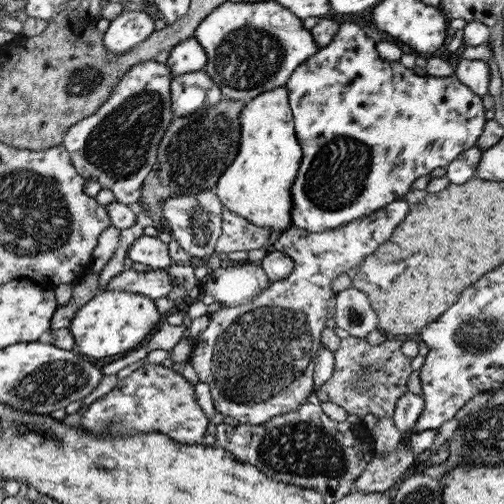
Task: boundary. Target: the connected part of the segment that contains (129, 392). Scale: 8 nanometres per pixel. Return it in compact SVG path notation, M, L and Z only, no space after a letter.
M145 363L129 376L117 379L115 387L93 402L81 416L79 425L88 433L104 437L134 436L156 431L182 444L202 444L209 418L195 398L192 385L181 372L163 364Z

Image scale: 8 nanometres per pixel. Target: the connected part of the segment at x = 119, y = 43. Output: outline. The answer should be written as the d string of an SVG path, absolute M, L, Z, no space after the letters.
M122 11L104 32L104 47L114 53L129 51L151 36L156 30L154 21L146 11Z

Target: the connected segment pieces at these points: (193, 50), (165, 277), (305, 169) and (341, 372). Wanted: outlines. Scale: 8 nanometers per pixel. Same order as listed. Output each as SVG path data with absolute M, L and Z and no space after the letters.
M192 35L190 38L175 44L170 50L166 65L168 69L178 76L184 73L196 72L204 69L204 64L208 62L208 55L200 41Z
M131 269L116 275L100 290L102 292L108 289L120 289L120 291L142 293L156 300L168 296L172 288L174 288L174 279L166 269L151 269L145 272Z
M352 22L340 24L336 36L330 43L322 46L312 58L308 58L304 64L300 64L286 83L289 94L289 104L292 109L295 134L298 138L299 146L303 151L301 166L298 168L297 180L292 186L292 224L306 232L326 232L330 228L344 226L352 220L358 220L362 216L384 208L386 204L405 198L411 191L413 183L425 174L430 174L432 170L440 167L448 167L462 152L472 149L478 138L483 134L486 125L486 113L482 105L482 97L472 92L455 75L446 78L438 78L430 75L417 75L414 69L406 68L400 61L388 62L382 60L376 48L376 42L372 40L358 24Z
M350 335L341 340L338 349L335 352L335 362L332 376L315 388L318 399L323 402L332 402L342 406L347 414L356 414L364 417L366 414L374 414L376 417L390 417L394 414L396 403L401 397L404 397L409 391L406 382L413 371L411 358L402 353L402 340L388 340L378 346L368 344L365 339Z

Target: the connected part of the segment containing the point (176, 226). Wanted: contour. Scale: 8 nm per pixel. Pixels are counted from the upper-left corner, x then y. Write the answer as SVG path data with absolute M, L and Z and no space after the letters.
M214 188L201 190L197 194L172 194L162 201L162 217L168 220L174 240L194 259L202 263L215 252L215 246L222 232L222 212L225 207L219 202Z

